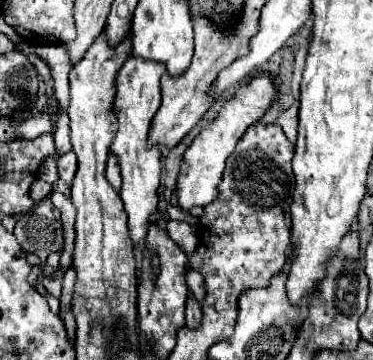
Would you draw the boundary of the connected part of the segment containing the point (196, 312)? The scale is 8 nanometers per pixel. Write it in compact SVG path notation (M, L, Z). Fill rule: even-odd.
M188 299L186 301L186 327L198 327L202 319L202 309L200 303L196 299Z

